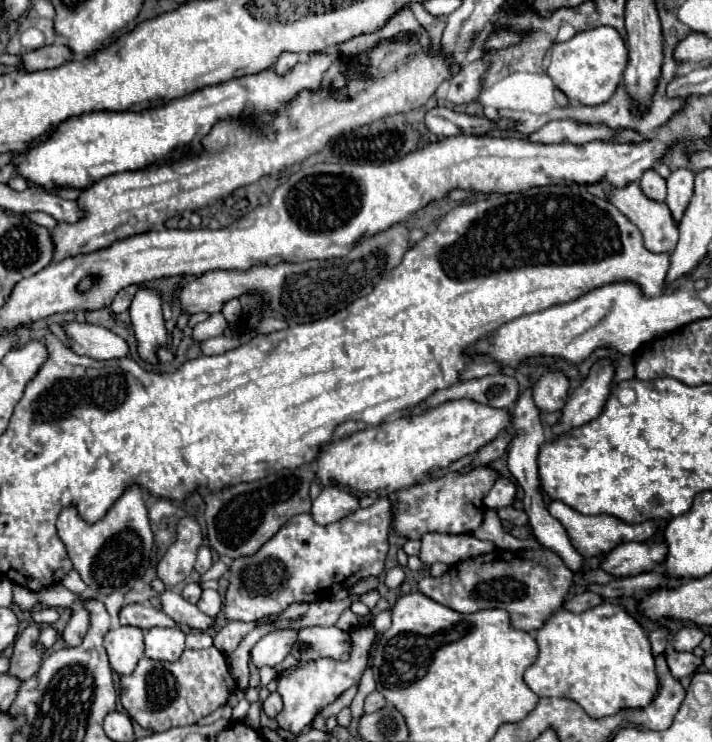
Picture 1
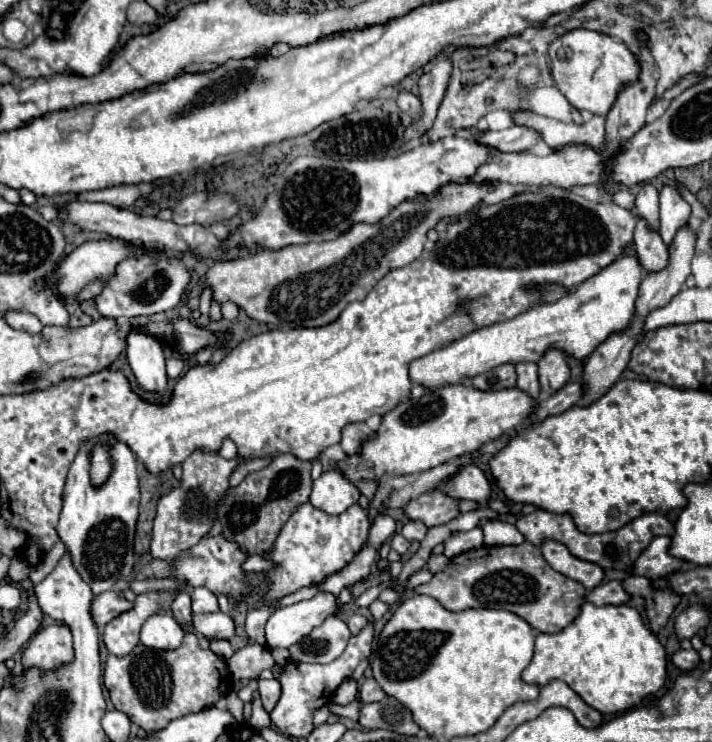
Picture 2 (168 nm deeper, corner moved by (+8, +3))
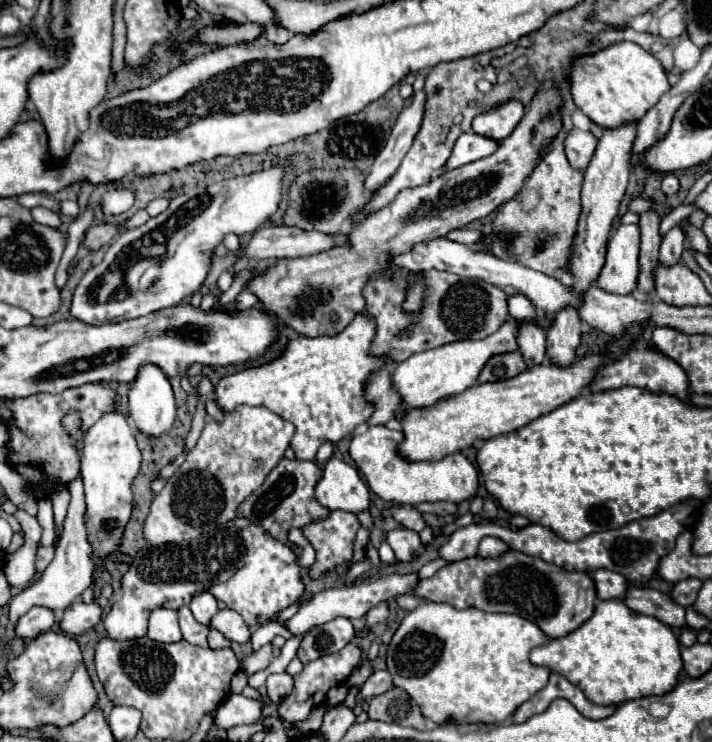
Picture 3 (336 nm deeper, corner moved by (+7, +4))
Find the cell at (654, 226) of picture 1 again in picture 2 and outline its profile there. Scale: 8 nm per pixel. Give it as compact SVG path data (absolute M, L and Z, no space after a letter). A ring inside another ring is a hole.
M638 218L638 226L634 230L634 246L638 254L638 262L646 272L658 272L668 266L668 248L662 244L658 232L650 232L646 222Z

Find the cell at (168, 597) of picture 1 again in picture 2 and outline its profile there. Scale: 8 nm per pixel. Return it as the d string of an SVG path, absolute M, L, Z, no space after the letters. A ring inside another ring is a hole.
M214 612L214 614L194 614L194 628L204 634L208 640L212 638L224 638L230 640L234 636L234 620L232 616L224 612Z

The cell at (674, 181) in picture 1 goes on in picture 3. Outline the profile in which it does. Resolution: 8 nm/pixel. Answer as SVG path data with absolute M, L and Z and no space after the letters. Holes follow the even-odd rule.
M675 225L673 229L669 229L669 231L663 235L661 253L659 253L659 263L665 263L665 265L679 263L679 261L681 261L683 247L685 247L685 235L683 235L681 227Z

